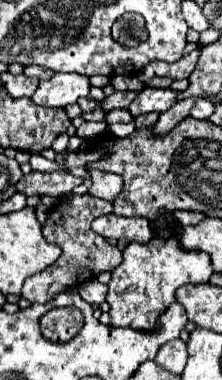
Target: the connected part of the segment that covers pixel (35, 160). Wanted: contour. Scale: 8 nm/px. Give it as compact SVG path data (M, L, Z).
M32 155L32 159L30 159L30 167L36 169L36 171L56 171L56 169L60 169L58 163L48 161L48 159L44 159L42 155Z

